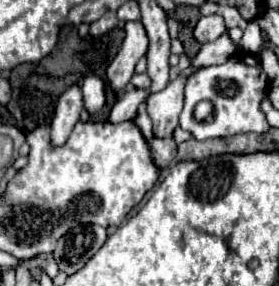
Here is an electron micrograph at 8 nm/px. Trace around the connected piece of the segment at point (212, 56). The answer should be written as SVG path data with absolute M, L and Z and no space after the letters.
M225 31L217 41L203 43L201 51L193 59L193 67L209 67L209 65L221 65L225 63L233 53L237 51L237 45L231 41L229 33Z

